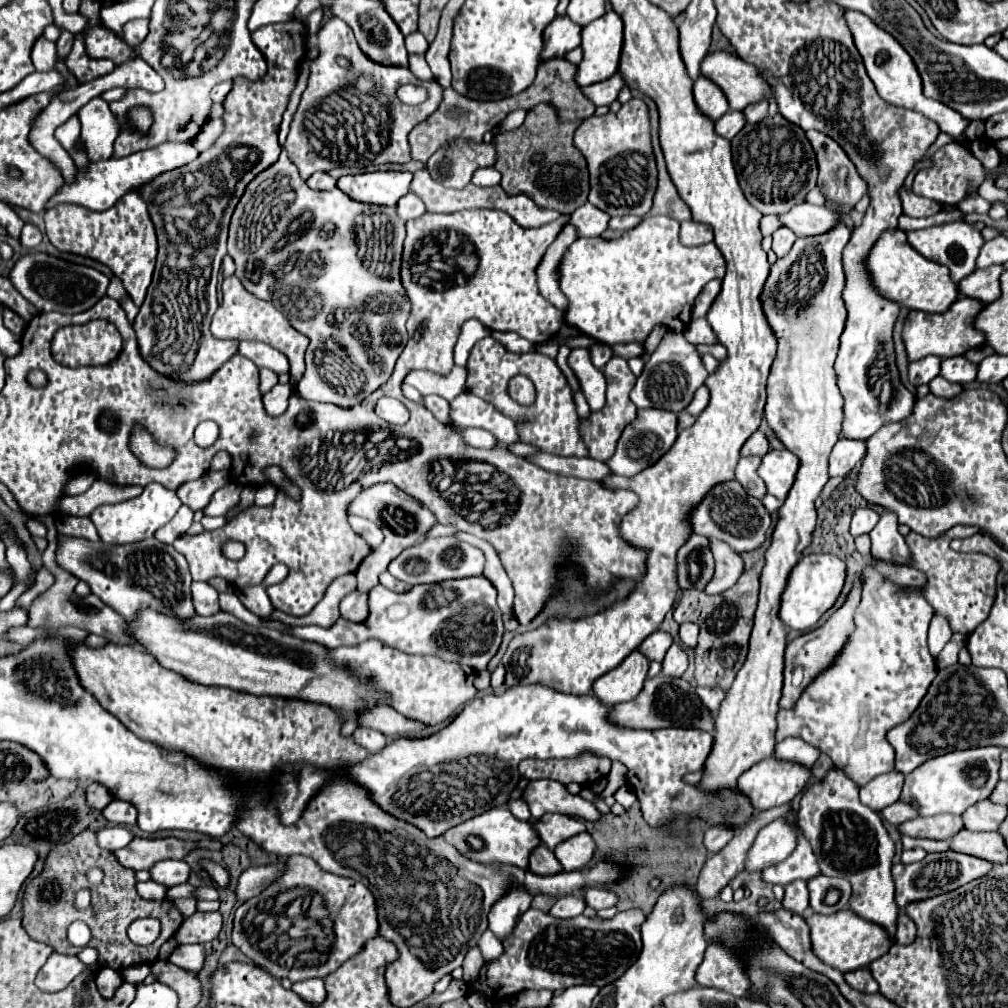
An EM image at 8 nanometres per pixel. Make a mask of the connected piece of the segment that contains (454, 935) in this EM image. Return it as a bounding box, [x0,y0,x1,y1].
[238,779,624,1007]

